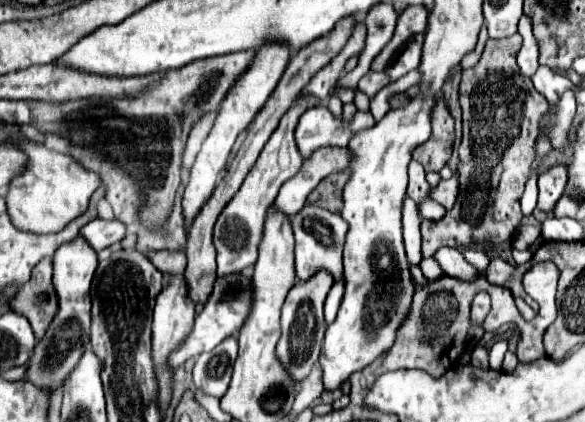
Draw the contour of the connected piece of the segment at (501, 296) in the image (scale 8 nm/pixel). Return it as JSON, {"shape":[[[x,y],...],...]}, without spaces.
{"shape":[[[492,286],[492,318],[486,318],[484,328],[486,328],[486,332],[492,332],[492,330],[500,328],[506,322],[516,324],[518,330],[522,328],[522,324],[528,324],[520,316],[520,312],[518,312],[518,308],[516,308],[514,298],[510,296],[510,292],[506,292],[506,290],[498,288],[498,286]]]}

